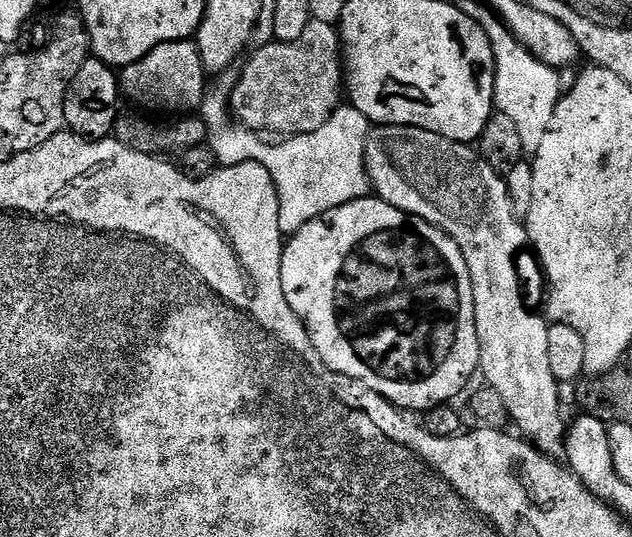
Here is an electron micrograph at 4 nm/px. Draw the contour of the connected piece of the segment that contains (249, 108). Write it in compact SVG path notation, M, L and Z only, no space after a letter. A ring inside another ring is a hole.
M311 20L299 40L273 40L260 49L246 64L233 94L231 90L231 110L241 117L240 125L254 132L278 130L281 136L322 130L343 102L343 47L338 27Z

